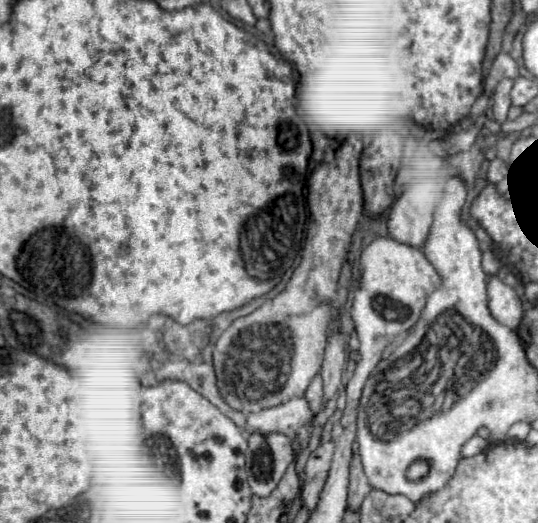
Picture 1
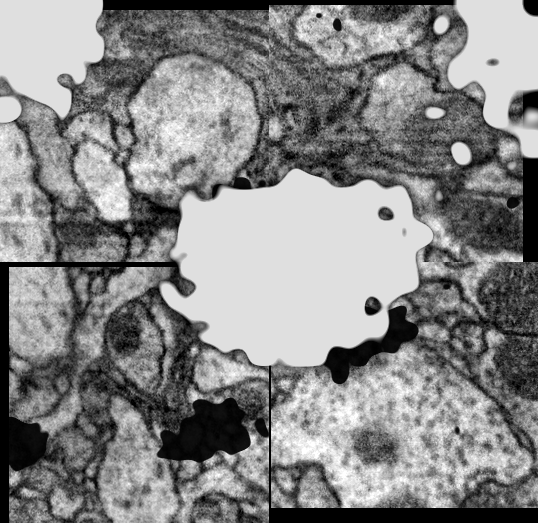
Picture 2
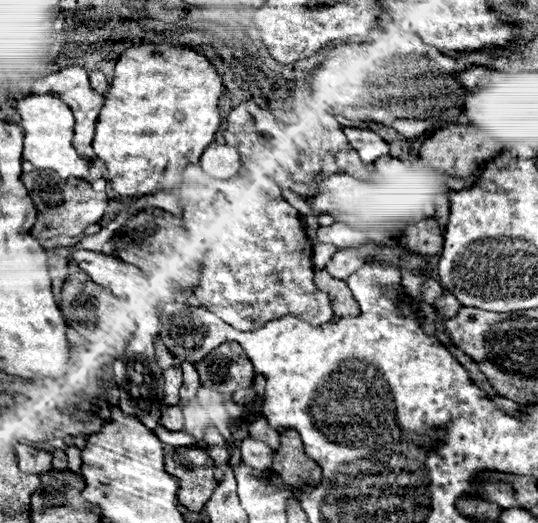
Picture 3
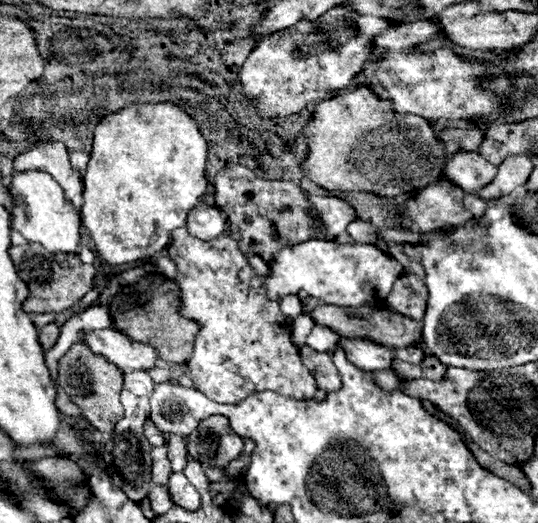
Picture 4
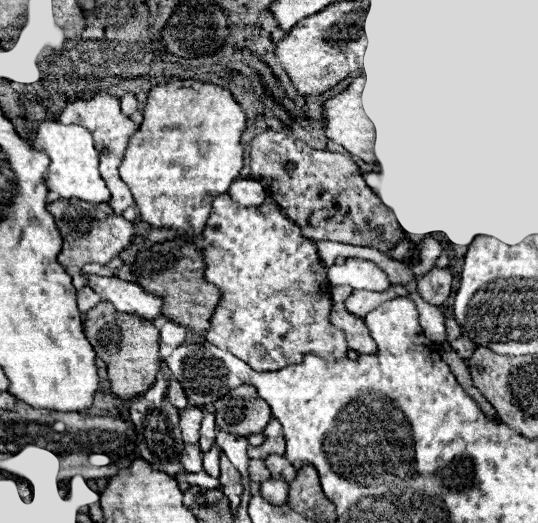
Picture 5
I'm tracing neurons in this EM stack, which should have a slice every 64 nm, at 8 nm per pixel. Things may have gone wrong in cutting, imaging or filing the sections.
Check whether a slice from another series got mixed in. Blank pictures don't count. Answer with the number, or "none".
1

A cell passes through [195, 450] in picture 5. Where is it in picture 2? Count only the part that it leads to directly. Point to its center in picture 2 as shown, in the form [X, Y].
[191, 467]

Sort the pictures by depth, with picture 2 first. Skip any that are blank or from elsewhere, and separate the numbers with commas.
2, 4, 3, 5

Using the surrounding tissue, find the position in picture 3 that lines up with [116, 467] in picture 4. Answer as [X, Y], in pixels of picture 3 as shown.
[127, 384]

